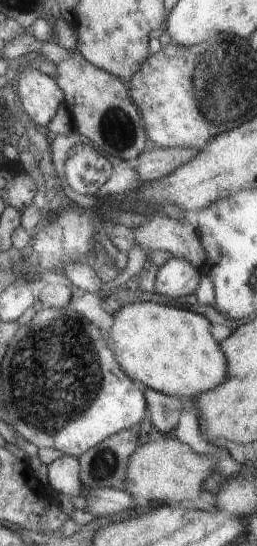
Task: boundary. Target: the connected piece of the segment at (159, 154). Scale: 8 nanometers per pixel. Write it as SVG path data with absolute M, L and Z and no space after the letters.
M148 147L133 162L138 178L145 183L166 178L182 164L194 158L196 149L189 147Z

